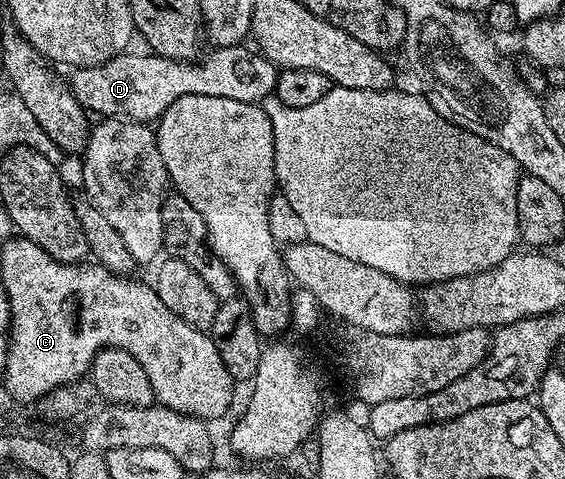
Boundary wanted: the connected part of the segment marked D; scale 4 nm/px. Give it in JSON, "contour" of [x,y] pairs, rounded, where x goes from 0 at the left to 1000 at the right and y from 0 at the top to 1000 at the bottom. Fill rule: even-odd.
{"contour":[[[430,92],[389,96],[375,102],[366,123],[336,129],[315,129],[265,109],[219,109],[177,138],[135,144],[122,163],[122,177],[149,232],[182,246],[221,246],[255,259],[273,257],[306,209],[336,196],[398,200],[405,209],[458,217],[485,198],[490,142],[464,113],[434,98]]]}

